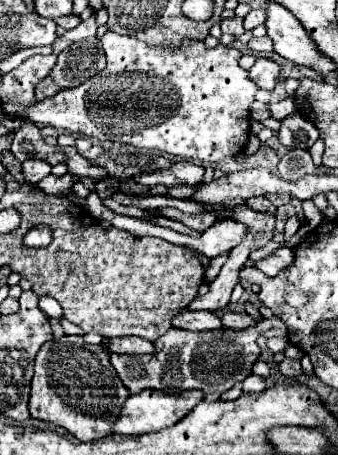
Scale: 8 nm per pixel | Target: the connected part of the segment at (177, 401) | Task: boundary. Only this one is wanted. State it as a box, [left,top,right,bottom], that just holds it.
[111,391,203,435]

